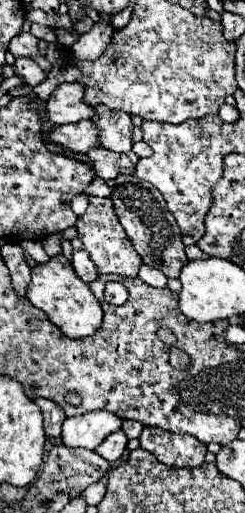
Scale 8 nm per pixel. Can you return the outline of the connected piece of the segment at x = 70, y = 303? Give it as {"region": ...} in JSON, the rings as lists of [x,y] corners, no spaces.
{"region":[[[60,254],[50,258],[46,264],[38,264],[32,268],[32,282],[28,286],[28,300],[40,308],[48,320],[60,328],[60,332],[68,338],[86,338],[92,336],[102,324],[102,306],[96,296],[90,292],[88,284],[84,284],[76,274],[72,264]]]}

